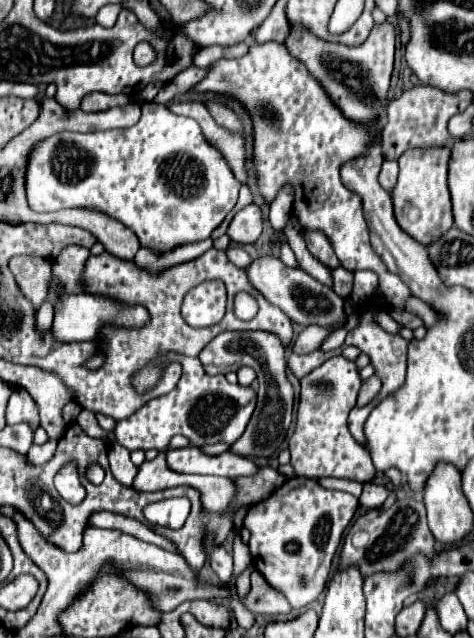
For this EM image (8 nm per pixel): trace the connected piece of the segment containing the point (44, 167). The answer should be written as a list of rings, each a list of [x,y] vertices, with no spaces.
[[[144,103],[142,105],[142,117],[134,127],[128,129],[112,129],[106,131],[96,131],[89,133],[58,133],[42,143],[38,143],[30,155],[30,163],[28,163],[28,171],[26,171],[26,193],[28,193],[28,203],[32,211],[38,213],[46,213],[46,211],[60,211],[60,209],[92,209],[92,211],[102,211],[108,217],[120,221],[122,225],[126,225],[128,229],[132,229],[136,233],[136,237],[140,239],[142,247],[152,249],[154,253],[166,253],[172,251],[176,247],[188,245],[188,243],[196,243],[202,239],[208,239],[210,233],[224,221],[224,217],[234,209],[236,201],[238,201],[238,191],[240,191],[240,181],[234,179],[226,159],[212,147],[208,145],[208,141],[204,139],[202,131],[197,122],[191,118],[172,115],[172,112],[166,105],[156,105],[156,103]]]

